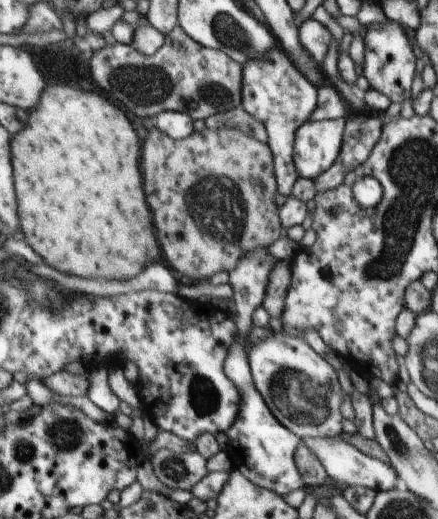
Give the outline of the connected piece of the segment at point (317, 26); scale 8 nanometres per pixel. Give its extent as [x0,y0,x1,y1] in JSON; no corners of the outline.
[298,18,333,66]

